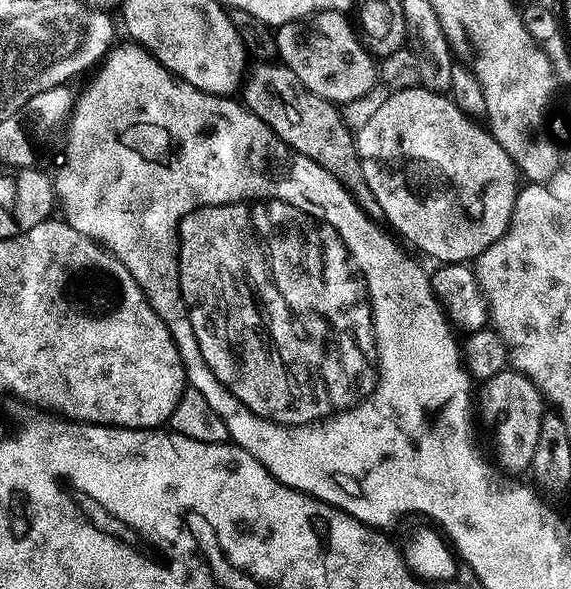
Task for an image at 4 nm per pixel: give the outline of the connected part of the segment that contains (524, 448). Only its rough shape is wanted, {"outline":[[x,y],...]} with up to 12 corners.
{"outline":[[510,368],[477,390],[498,469],[530,471],[543,395]]}

